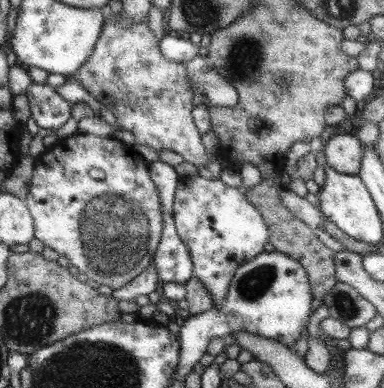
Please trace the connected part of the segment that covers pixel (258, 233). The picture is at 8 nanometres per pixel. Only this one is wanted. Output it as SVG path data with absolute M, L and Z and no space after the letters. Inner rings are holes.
M199 175L179 176L172 218L176 233L191 257L192 276L209 291L213 309L219 309L235 269L264 251L263 245L268 240L265 222L238 187L225 185L219 179L207 180Z

